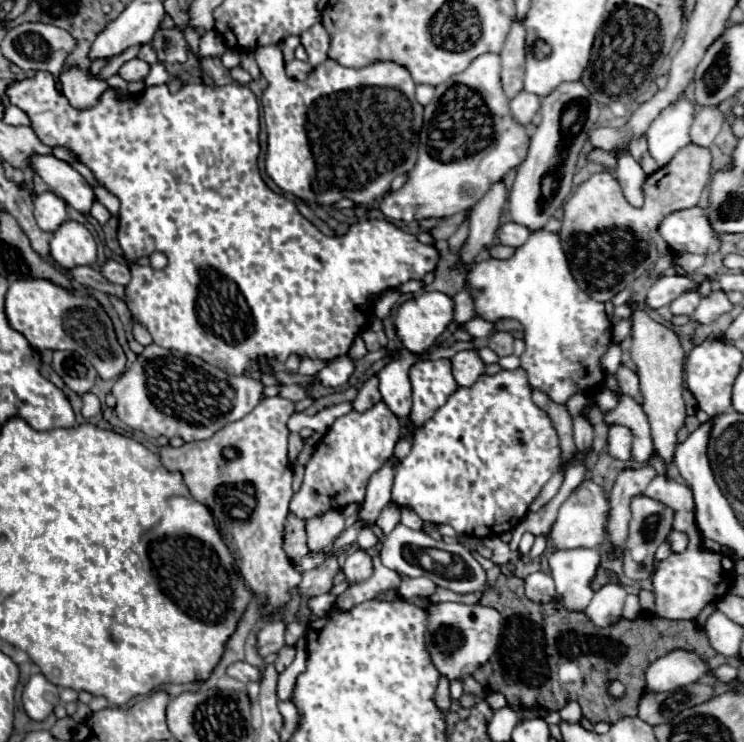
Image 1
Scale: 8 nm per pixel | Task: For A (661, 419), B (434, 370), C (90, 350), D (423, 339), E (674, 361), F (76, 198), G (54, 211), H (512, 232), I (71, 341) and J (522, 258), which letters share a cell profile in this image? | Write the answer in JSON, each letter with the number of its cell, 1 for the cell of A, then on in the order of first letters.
{"A":1,"B":2,"C":3,"D":4,"E":1,"F":5,"G":6,"H":7,"I":3,"J":8}

